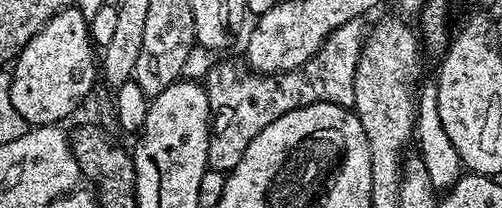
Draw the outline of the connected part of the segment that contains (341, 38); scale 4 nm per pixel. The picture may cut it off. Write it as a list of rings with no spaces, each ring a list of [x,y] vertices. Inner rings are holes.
[[[358,19],[338,26],[338,30],[328,35],[314,58],[292,72],[261,74],[232,60],[214,65],[206,79],[210,117],[208,167],[225,174],[231,172],[238,162],[242,162],[246,146],[250,146],[250,142],[258,138],[266,126],[270,126],[270,122],[282,118],[282,114],[290,114],[290,110],[318,102],[330,102],[351,109],[354,102],[354,74],[358,70],[358,58],[366,39],[364,23],[363,19]]]

